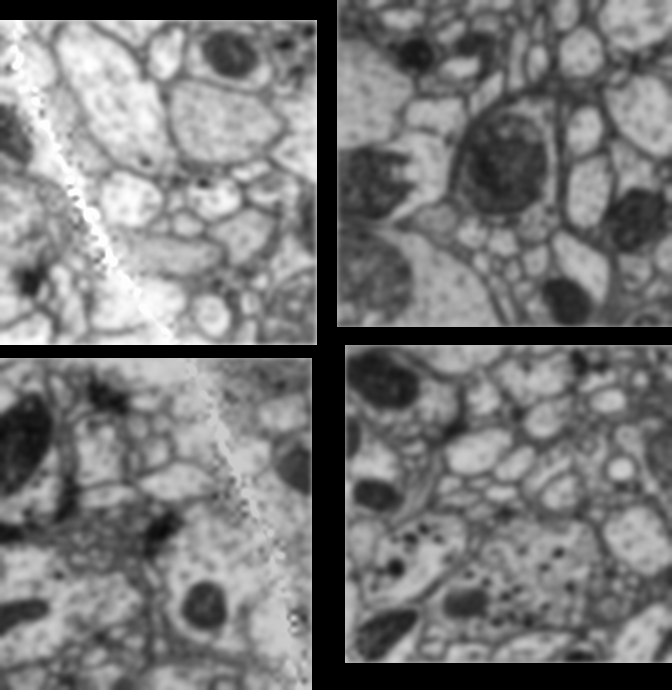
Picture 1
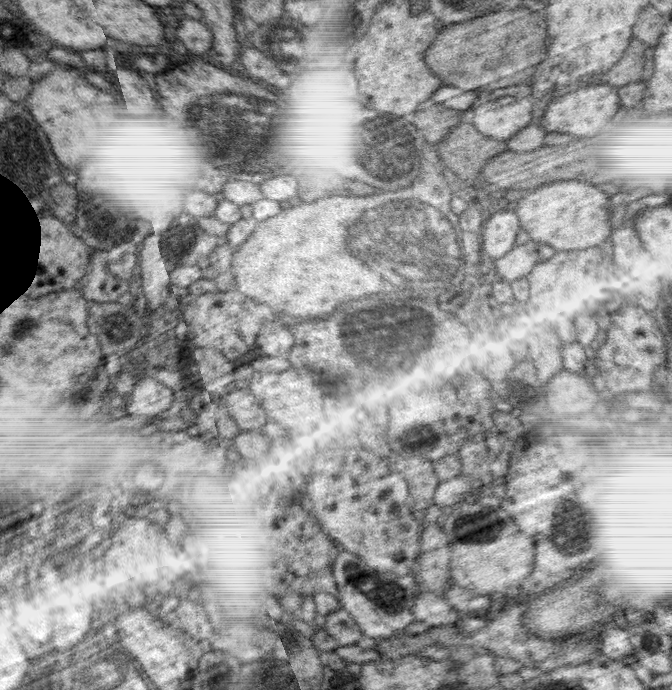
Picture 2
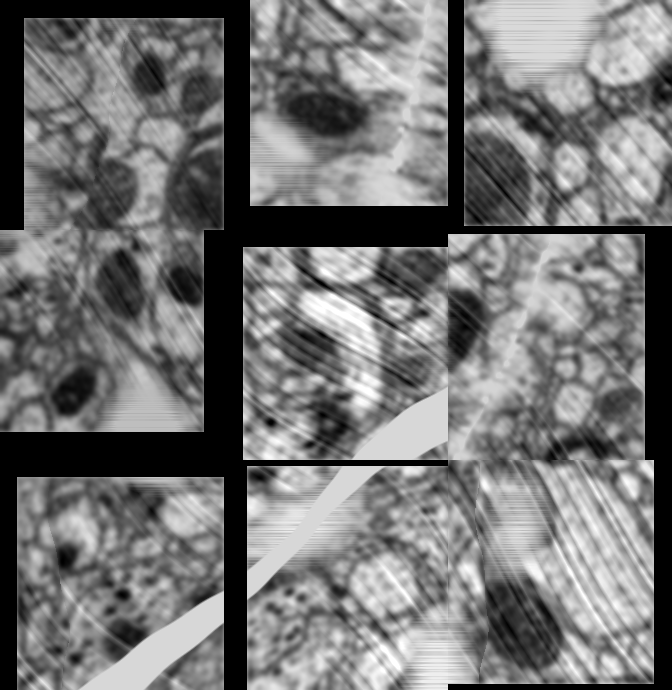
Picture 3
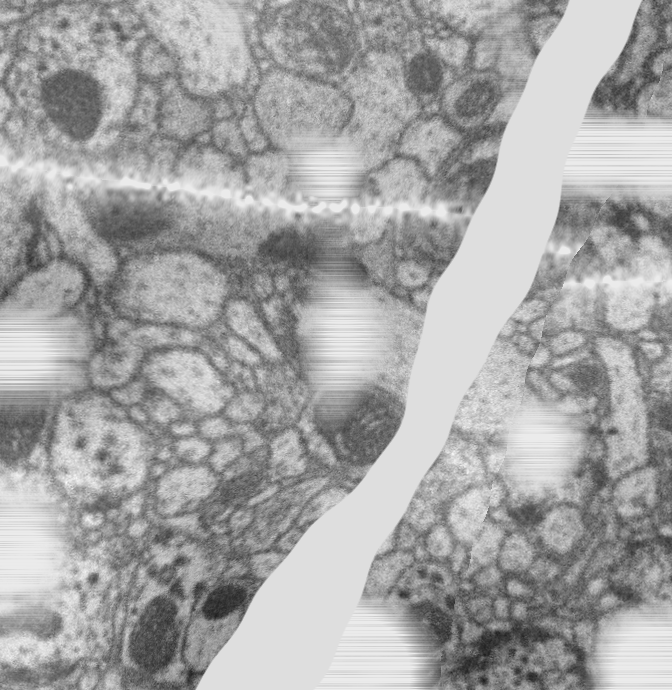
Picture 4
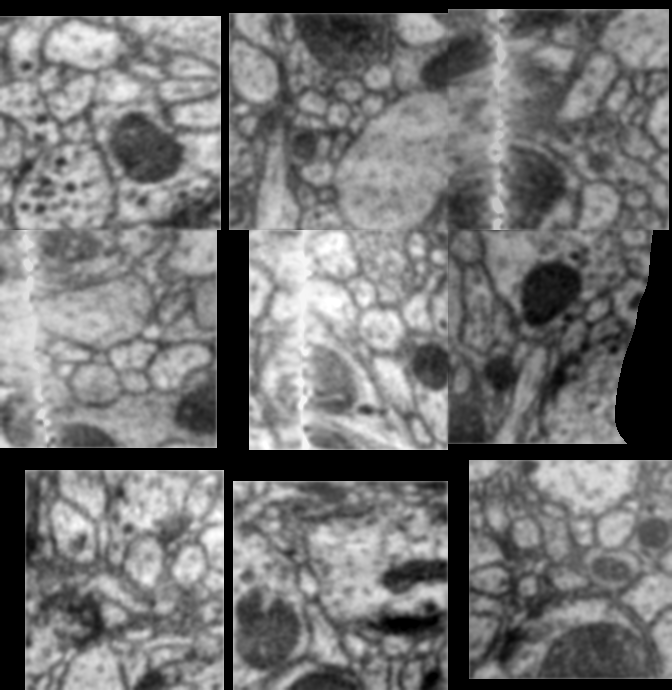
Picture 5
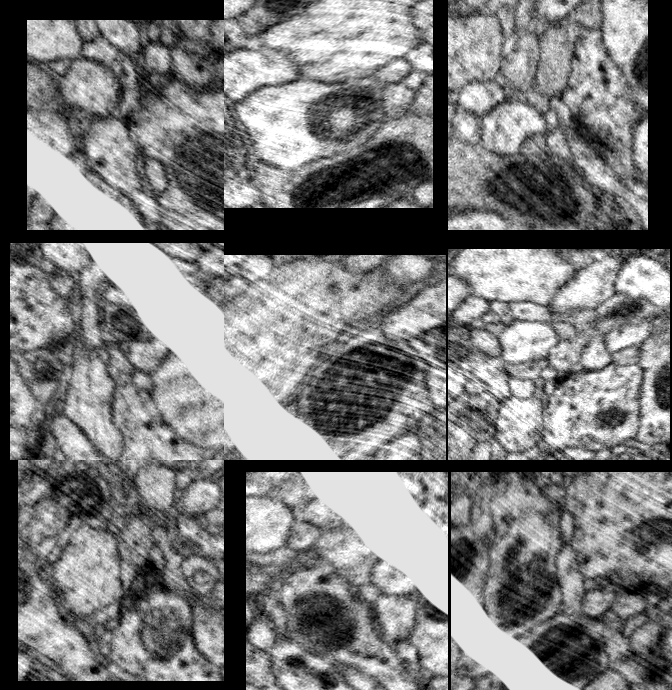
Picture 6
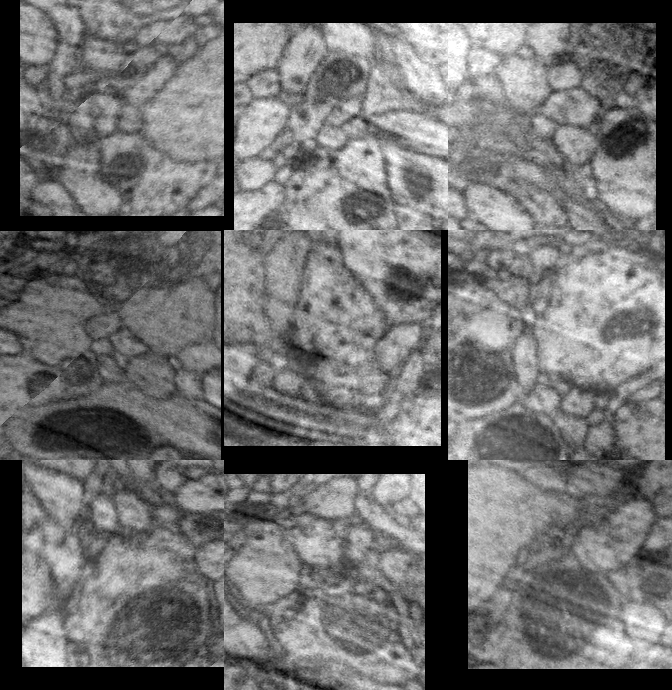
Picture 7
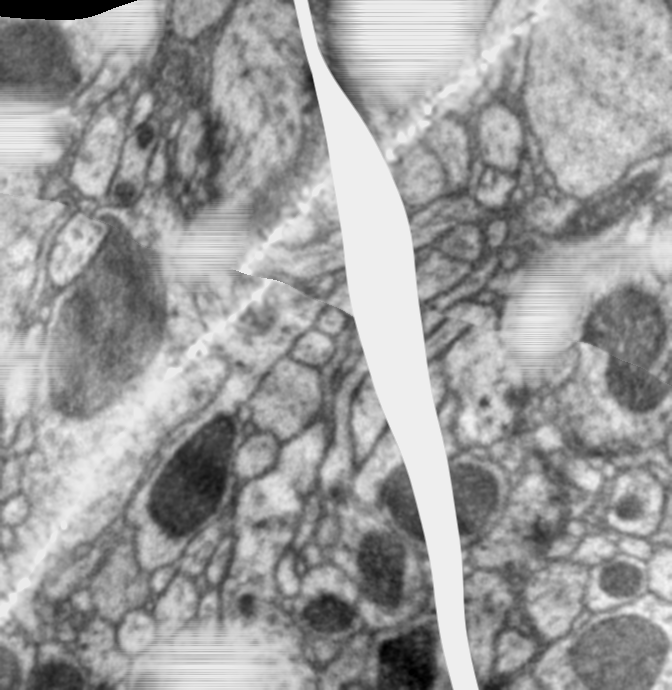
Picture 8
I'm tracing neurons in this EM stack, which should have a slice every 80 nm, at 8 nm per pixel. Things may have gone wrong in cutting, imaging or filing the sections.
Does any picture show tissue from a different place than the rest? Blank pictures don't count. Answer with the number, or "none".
8

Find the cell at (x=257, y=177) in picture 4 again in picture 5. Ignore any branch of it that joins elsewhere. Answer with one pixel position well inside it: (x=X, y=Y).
(x=135, y=355)

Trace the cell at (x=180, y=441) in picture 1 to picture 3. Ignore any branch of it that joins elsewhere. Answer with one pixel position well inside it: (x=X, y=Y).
(x=591, y=366)

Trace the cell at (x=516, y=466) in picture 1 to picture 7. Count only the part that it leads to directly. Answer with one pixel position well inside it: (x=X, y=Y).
(x=392, y=487)

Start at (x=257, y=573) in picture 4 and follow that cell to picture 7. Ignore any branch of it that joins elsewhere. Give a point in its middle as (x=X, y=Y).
(x=574, y=106)

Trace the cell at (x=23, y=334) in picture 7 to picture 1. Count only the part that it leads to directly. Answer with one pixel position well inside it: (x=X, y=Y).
(x=356, y=115)

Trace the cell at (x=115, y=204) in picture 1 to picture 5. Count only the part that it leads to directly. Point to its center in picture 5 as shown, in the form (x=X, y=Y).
(x=170, y=371)

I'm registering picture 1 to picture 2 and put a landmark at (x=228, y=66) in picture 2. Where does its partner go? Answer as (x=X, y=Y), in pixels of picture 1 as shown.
(x=518, y=83)

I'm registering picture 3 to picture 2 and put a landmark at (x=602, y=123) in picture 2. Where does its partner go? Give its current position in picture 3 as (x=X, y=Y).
(x=337, y=83)

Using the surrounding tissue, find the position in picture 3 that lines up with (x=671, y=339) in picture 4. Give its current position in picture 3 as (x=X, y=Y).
(x=414, y=291)

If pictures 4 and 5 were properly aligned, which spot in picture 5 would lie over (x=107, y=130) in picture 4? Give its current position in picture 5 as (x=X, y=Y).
(x=513, y=326)

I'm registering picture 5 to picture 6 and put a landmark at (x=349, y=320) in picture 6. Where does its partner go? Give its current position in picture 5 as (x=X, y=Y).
(x=473, y=146)

